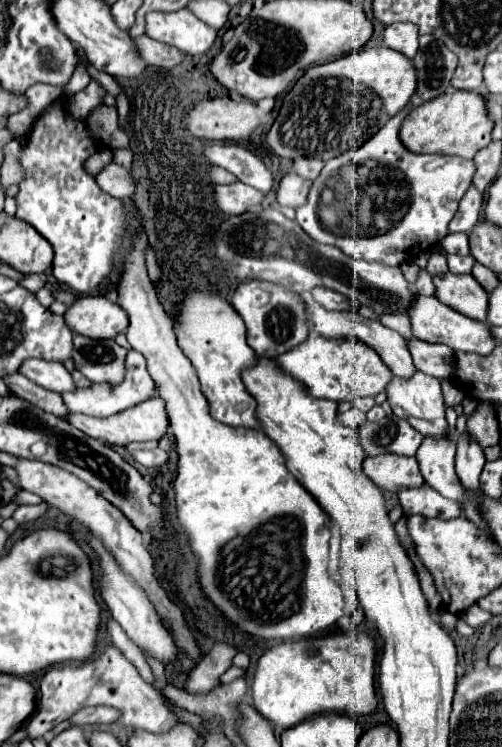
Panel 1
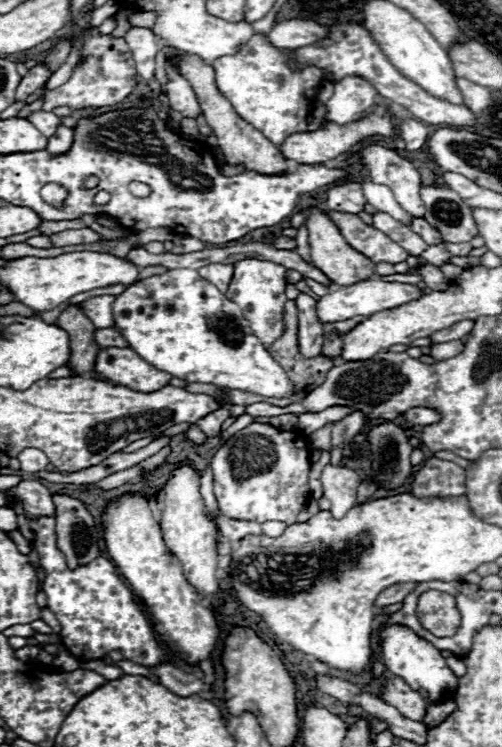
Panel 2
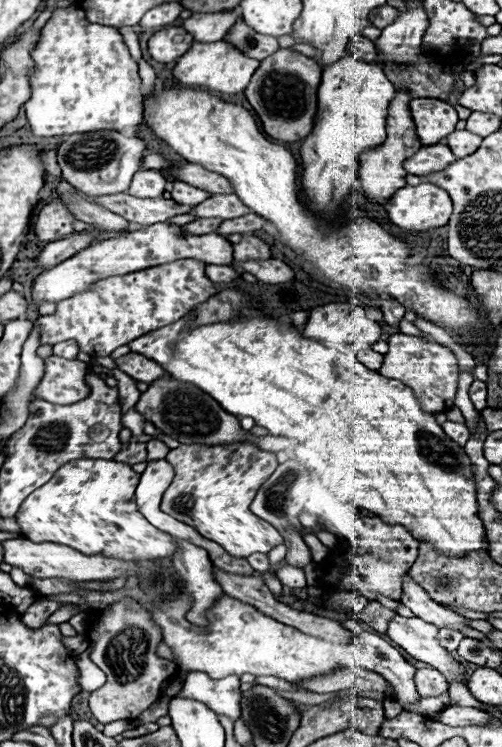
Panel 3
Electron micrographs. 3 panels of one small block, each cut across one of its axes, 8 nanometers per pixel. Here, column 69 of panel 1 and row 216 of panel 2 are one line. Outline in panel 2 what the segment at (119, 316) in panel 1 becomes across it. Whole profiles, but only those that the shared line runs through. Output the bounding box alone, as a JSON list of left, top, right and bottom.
[308,208,374,286]

